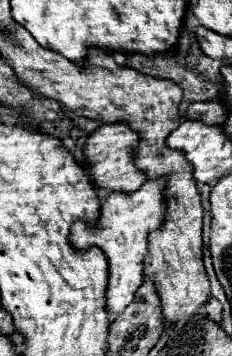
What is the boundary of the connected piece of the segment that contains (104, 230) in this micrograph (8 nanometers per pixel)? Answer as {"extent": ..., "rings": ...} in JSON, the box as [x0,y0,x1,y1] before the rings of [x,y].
{"extent":[69,178,165,320],"rings":[[[155,178],[155,180],[147,180],[137,192],[133,194],[119,194],[119,192],[113,192],[109,194],[107,200],[101,202],[101,214],[97,218],[97,222],[93,224],[93,230],[83,230],[83,222],[75,222],[73,228],[71,228],[71,234],[69,234],[69,242],[75,250],[89,250],[93,246],[101,248],[103,254],[107,256],[107,262],[109,262],[109,286],[107,286],[107,298],[105,298],[105,310],[109,314],[111,320],[115,320],[131,302],[133,302],[133,296],[137,292],[137,288],[143,284],[143,260],[147,256],[147,236],[151,230],[159,228],[161,226],[161,220],[165,216],[165,198],[163,198],[163,184],[161,178]]]}

